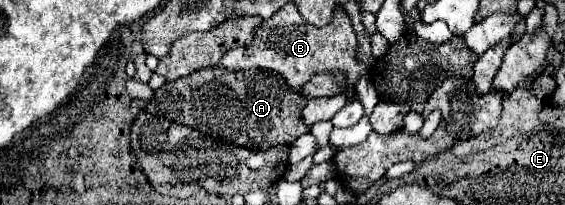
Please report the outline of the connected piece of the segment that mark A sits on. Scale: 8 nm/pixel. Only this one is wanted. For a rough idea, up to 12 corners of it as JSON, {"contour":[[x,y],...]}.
{"contour":[[277,73],[165,83],[151,115],[249,151],[309,131]]}

